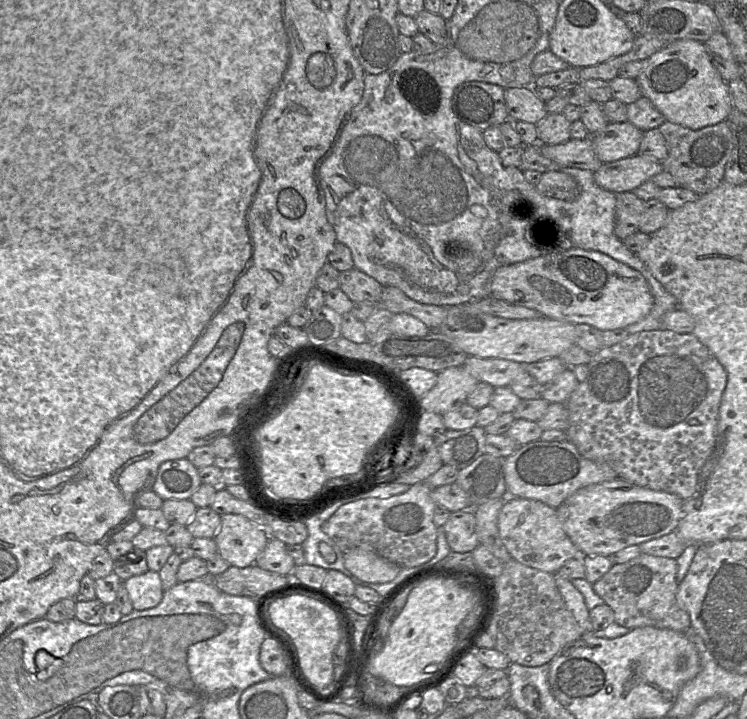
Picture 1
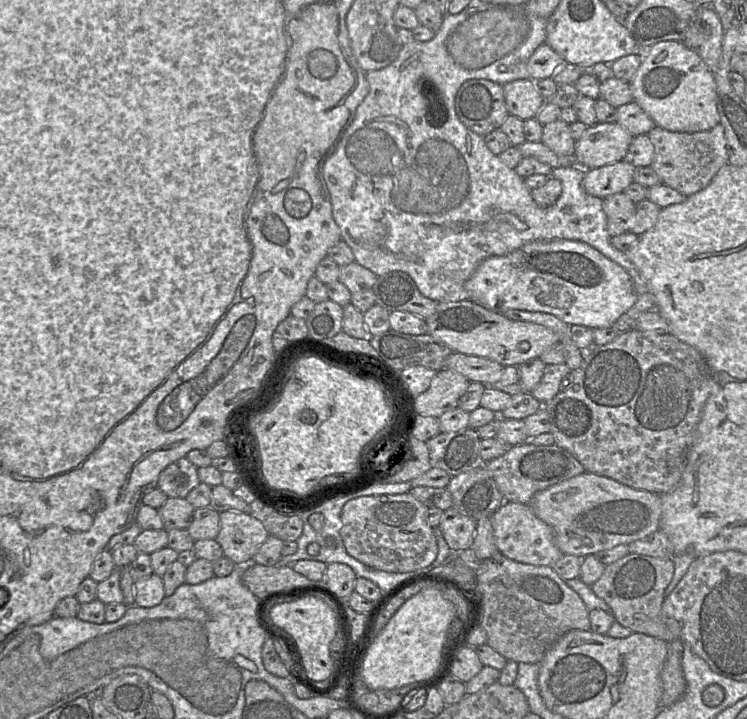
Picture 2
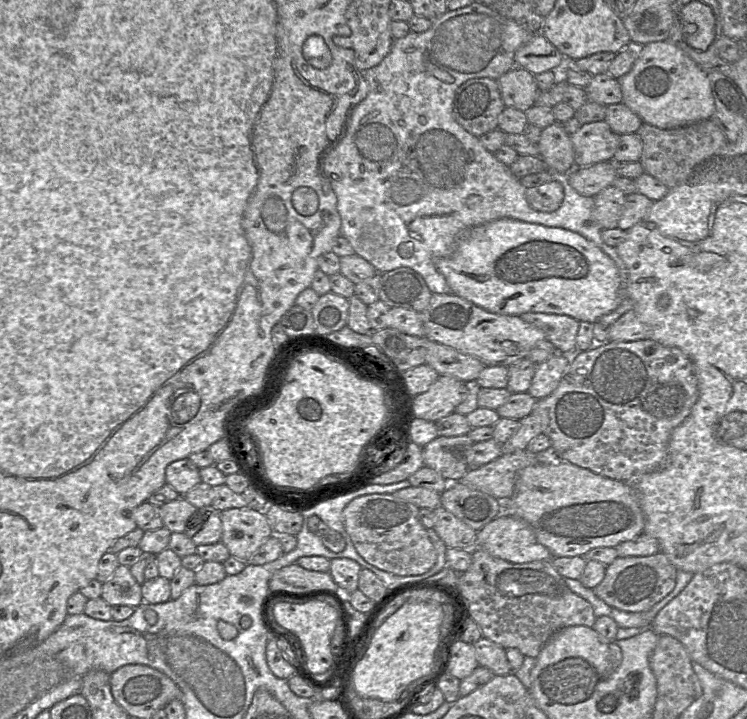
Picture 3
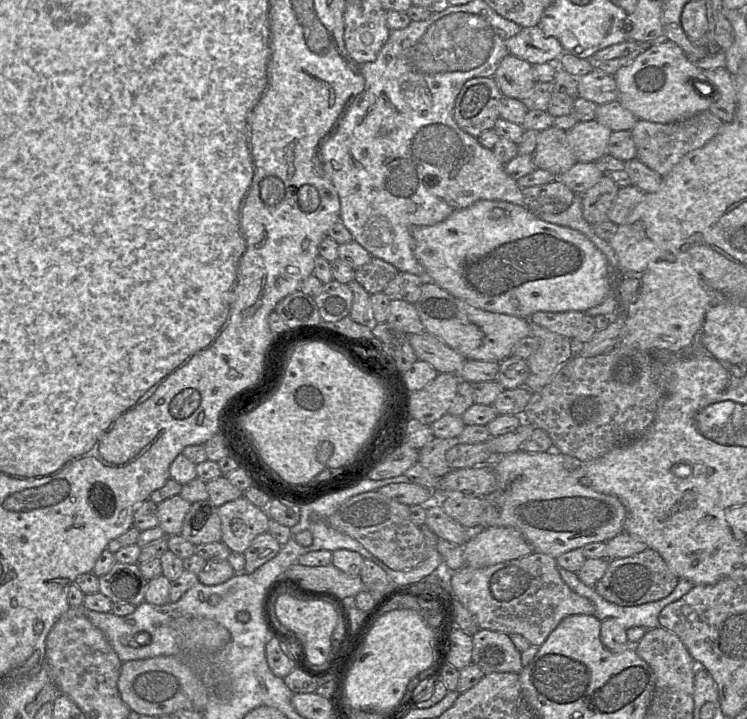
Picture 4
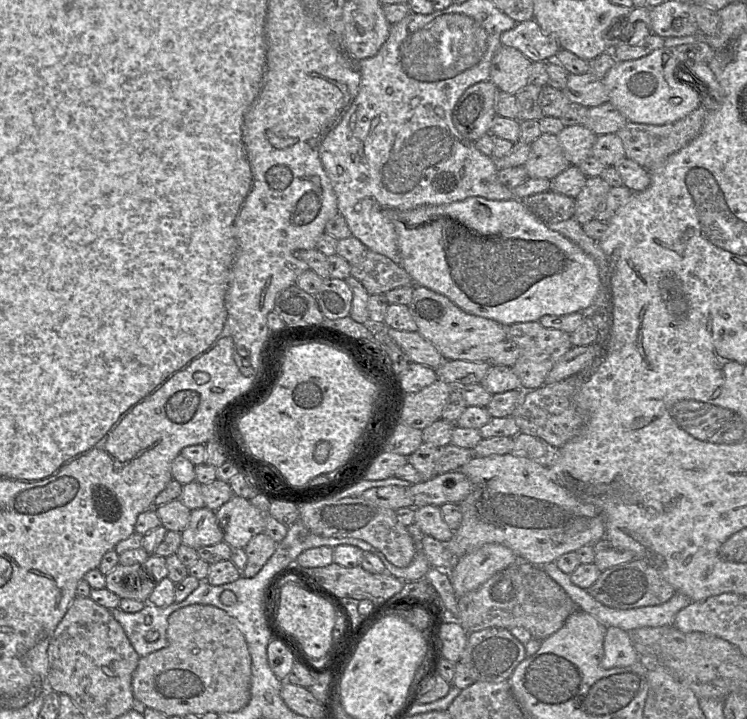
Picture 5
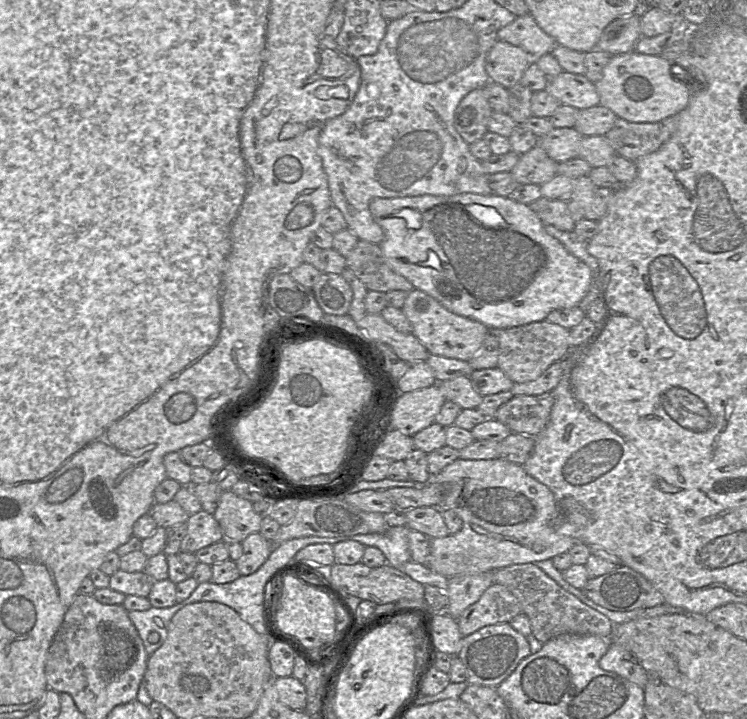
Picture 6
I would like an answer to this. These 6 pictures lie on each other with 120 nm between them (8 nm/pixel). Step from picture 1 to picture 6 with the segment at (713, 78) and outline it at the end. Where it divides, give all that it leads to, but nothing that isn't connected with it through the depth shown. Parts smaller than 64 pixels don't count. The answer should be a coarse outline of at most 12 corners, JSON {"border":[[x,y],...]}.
{"border":[[613,55],[595,82],[600,104],[630,122],[658,122],[694,89],[671,61]]}

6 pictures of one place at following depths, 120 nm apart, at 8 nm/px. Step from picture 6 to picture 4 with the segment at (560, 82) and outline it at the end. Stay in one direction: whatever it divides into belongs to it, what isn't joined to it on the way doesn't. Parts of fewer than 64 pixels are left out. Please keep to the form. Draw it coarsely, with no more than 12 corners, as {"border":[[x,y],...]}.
{"border":[[594,69],[578,78],[578,96],[602,105],[618,100],[612,75]]}

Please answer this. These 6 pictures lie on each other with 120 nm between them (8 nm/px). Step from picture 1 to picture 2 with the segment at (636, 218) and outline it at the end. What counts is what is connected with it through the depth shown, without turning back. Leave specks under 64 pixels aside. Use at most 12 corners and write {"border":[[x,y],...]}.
{"border":[[624,192],[603,199],[611,237],[630,232],[636,203]]}

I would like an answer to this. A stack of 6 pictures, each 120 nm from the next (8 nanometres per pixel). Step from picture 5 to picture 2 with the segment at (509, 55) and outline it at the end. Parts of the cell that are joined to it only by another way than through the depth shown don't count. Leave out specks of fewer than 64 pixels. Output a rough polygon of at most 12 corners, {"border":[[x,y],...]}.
{"border":[[531,78],[503,84],[509,115],[535,118],[546,101]]}

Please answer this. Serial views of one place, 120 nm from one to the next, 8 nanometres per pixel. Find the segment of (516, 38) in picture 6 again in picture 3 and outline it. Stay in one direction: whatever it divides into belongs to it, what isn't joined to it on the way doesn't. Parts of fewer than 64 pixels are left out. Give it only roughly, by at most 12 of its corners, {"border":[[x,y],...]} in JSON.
{"border":[[541,33],[515,54],[533,75],[567,69],[568,62]]}

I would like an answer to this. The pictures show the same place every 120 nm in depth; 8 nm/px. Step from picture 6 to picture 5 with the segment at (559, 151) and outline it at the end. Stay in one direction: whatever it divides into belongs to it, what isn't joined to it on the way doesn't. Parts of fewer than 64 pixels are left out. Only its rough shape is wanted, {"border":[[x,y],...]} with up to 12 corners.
{"border":[[585,125],[556,136],[570,165],[592,156],[597,135]]}

